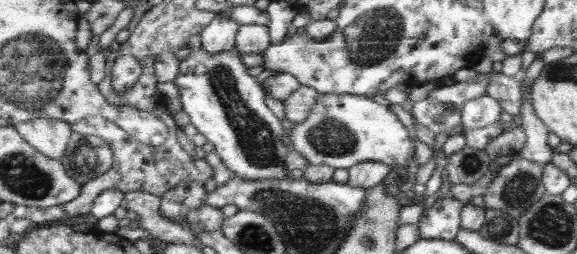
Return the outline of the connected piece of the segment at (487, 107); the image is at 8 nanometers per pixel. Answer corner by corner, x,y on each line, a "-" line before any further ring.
482,95
478,99
464,101
461,109
460,124
464,129
479,129
488,125
496,124
502,113
496,100

